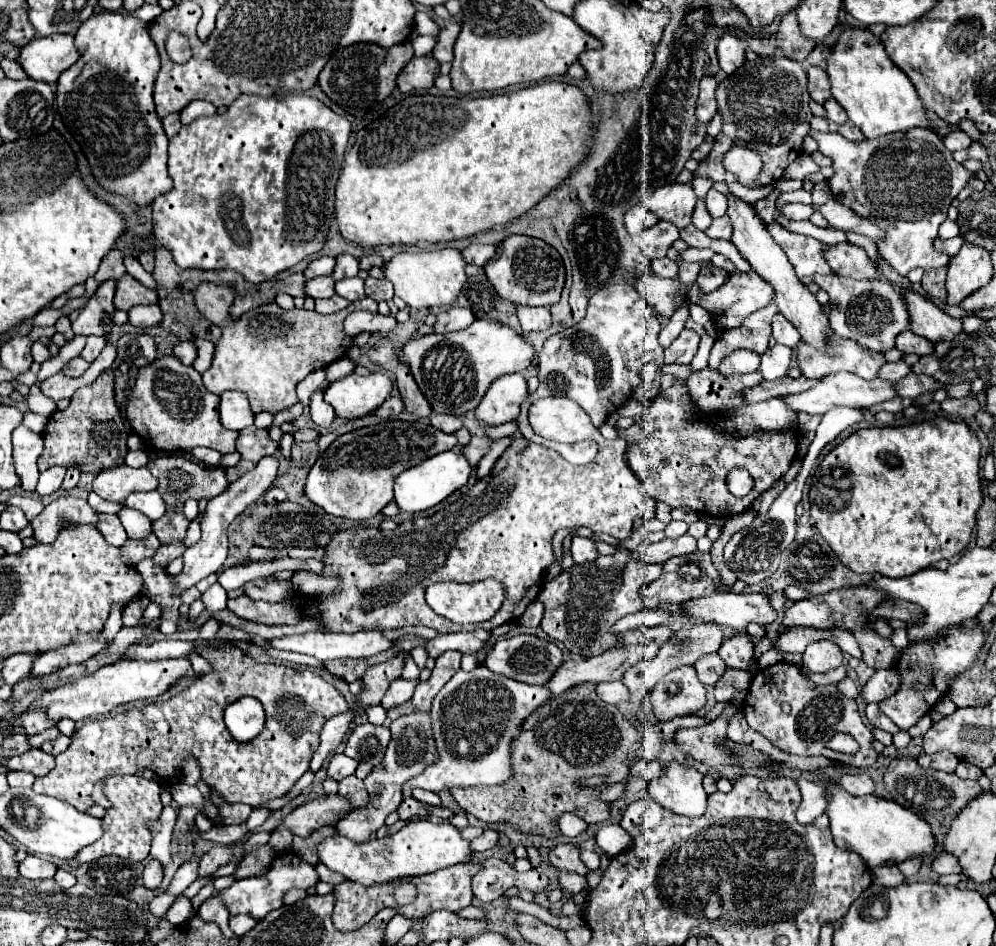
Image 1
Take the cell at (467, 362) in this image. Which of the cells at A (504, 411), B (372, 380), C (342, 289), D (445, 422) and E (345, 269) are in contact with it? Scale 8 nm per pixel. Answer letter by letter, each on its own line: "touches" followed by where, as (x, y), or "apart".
A: touches (492, 382)
B: apart
C: apart
D: touches (445, 413)
E: apart

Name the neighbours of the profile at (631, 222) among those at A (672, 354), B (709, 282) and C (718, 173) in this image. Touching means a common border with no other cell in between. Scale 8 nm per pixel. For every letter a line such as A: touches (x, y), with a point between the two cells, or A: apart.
A: apart
B: apart
C: apart

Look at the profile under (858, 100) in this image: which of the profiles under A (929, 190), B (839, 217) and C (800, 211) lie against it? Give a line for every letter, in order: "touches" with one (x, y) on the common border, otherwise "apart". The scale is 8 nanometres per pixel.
A: touches (898, 131)
B: apart
C: apart

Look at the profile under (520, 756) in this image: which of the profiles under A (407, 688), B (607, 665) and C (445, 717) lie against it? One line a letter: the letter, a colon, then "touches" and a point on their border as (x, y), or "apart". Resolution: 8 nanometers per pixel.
A: apart
B: touches (574, 686)
C: touches (509, 754)

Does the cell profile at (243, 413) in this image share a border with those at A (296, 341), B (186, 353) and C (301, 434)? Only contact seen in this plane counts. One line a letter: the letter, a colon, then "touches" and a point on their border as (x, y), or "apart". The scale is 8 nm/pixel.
A: touches (242, 393)
B: apart
C: apart

